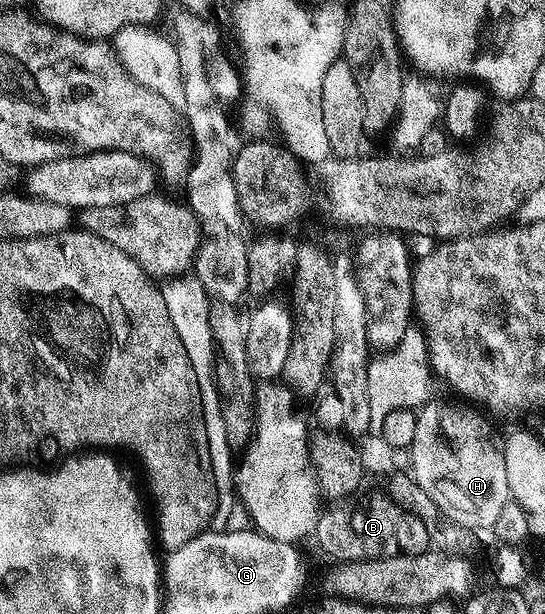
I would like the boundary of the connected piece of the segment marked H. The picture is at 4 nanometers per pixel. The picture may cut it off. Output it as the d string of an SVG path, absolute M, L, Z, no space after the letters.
M432 398L416 412L418 427L410 449L410 475L434 498L446 519L471 530L491 529L498 524L498 514L510 499L503 447L479 407L452 400Z

